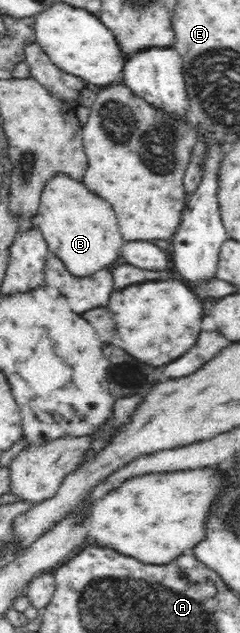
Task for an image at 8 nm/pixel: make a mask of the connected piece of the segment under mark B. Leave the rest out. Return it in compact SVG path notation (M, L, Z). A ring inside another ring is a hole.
M53 173L47 181L32 223L33 227L42 231L50 253L62 259L73 275L90 276L100 268L121 261L125 240L112 206L100 195L91 192L81 181L66 173Z

